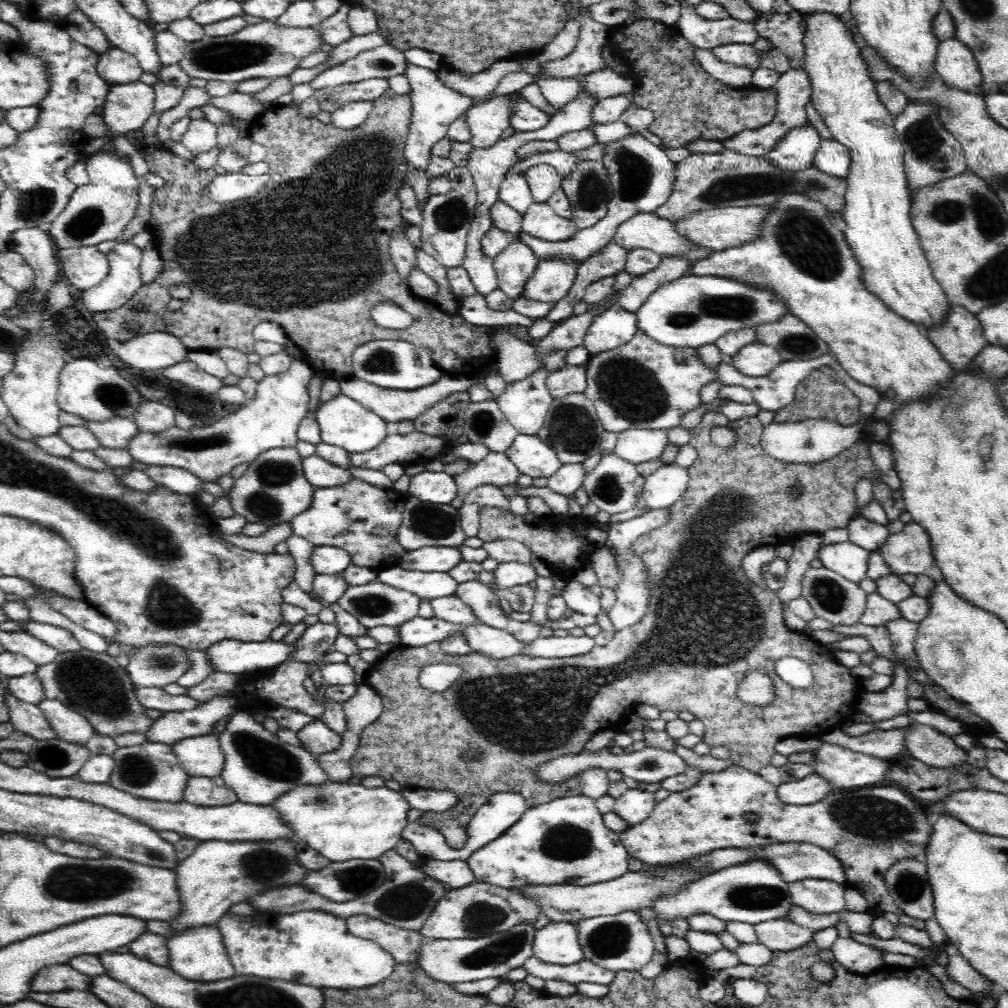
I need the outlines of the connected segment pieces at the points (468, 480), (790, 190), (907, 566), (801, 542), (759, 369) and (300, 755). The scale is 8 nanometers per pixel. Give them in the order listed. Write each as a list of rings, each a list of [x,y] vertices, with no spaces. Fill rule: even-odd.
[[[489,452],[481,461],[472,464],[461,475],[455,476],[458,487],[456,501],[463,502],[464,496],[473,488],[492,485],[498,488],[516,485],[521,472],[504,453]]]
[[[725,148],[710,154],[695,153],[675,167],[672,194],[652,214],[672,222],[698,211],[729,206],[772,206],[785,194],[802,194],[826,207],[831,215],[845,205],[847,182],[818,170],[813,163],[804,170],[780,170],[767,156],[746,156]]]
[[[913,521],[896,534],[889,534],[879,547],[893,574],[924,574],[932,564],[933,550],[930,535]]]
[[[810,533],[797,540],[792,540],[793,553],[787,560],[787,577],[784,586],[775,591],[778,598],[784,603],[802,597],[802,579],[810,568],[810,562],[818,557],[821,535]]]
[[[760,342],[743,346],[737,355],[730,358],[740,373],[750,377],[771,375],[782,361],[780,353],[773,346]]]
[[[238,710],[228,718],[218,742],[224,756],[220,778],[232,788],[240,802],[266,806],[298,784],[322,785],[331,782],[320,769],[314,754],[298,745],[282,742],[276,734],[264,728],[260,717],[246,711]]]

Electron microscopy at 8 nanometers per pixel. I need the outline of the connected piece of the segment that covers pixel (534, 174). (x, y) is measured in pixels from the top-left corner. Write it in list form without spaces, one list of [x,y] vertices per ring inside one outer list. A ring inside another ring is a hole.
[[[536,164],[525,172],[534,203],[546,203],[561,187],[561,178],[557,170],[549,164]]]

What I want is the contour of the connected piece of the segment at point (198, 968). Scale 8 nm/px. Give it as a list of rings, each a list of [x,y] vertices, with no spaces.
[[[217,925],[196,926],[182,930],[167,939],[169,950],[169,968],[178,972],[186,980],[196,982],[216,982],[224,978],[232,978],[236,971],[227,950],[223,946],[223,936]]]

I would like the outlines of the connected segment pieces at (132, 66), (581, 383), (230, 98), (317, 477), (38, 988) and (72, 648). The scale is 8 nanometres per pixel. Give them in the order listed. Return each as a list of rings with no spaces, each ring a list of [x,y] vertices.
[[[112,46],[99,54],[96,72],[110,85],[136,82],[143,73],[134,55]]]
[[[566,365],[548,376],[546,387],[552,398],[562,398],[567,394],[583,393],[587,388],[586,368],[580,365]]]
[[[239,91],[223,97],[210,97],[210,100],[206,104],[225,110],[241,122],[252,122],[268,108],[271,108],[270,106],[264,107],[262,103],[252,98],[252,95]]]
[[[316,453],[312,456],[301,458],[302,473],[312,488],[330,488],[330,486],[342,486],[346,484],[352,475],[331,462],[324,460]]]
[[[68,964],[42,968],[34,978],[31,987],[33,992],[68,992],[70,990],[90,990],[90,976],[76,972]]]
[[[34,620],[20,622],[19,625],[23,631],[55,648],[59,653],[76,652],[83,648],[80,642],[74,638],[74,635],[65,628],[34,622]]]

